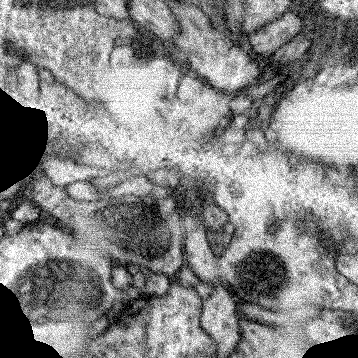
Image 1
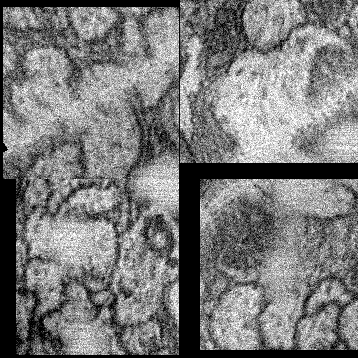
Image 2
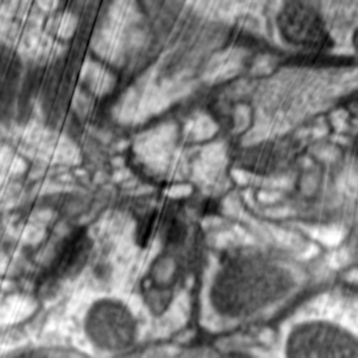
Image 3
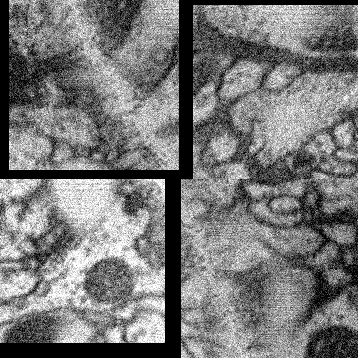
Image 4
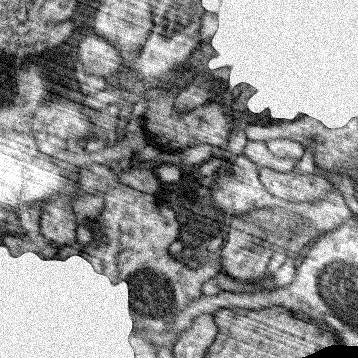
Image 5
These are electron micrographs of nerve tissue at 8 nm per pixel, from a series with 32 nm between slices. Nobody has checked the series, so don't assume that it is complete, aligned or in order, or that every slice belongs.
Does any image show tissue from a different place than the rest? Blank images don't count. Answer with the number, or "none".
2

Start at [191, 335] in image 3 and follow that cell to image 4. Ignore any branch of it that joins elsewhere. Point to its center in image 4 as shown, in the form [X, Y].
[196, 316]

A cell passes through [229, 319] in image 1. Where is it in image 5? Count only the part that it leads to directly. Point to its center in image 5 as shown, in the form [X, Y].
[188, 356]

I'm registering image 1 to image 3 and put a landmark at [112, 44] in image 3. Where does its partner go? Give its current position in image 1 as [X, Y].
[259, 9]

